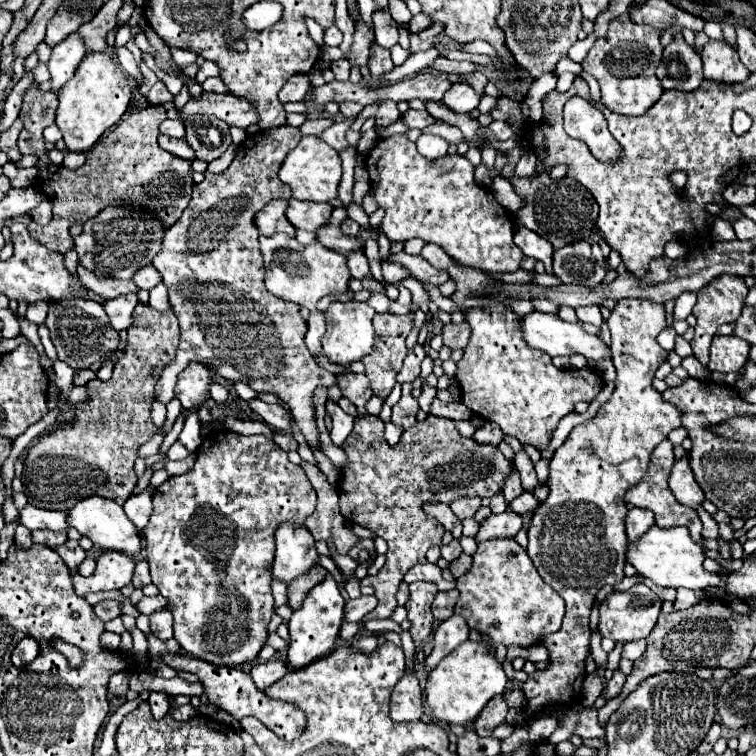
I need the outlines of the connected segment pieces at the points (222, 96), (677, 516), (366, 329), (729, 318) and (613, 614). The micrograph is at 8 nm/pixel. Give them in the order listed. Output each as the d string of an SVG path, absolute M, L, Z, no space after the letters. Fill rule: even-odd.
M204 91L198 99L190 99L184 109L180 109L180 119L186 121L190 115L214 115L228 125L250 127L258 123L256 109L246 99L234 97L230 93L210 93Z
M664 439L664 441L652 451L652 459L650 459L650 465L648 465L648 471L646 471L644 479L642 479L638 485L634 485L632 489L626 491L624 501L626 501L628 507L652 509L654 515L656 515L656 525L662 527L662 529L676 527L676 525L684 525L684 527L688 527L692 539L696 539L696 543L698 543L698 541L702 541L702 535L700 535L700 531L702 531L702 523L700 523L698 513L696 513L694 509L684 507L682 503L678 503L676 497L672 495L670 487L668 487L668 477L670 477L672 465L674 465L674 453L672 453L672 449L674 449L674 445L672 445L668 439Z
M336 301L326 309L326 333L322 337L322 349L332 363L350 367L352 361L360 361L366 353L372 351L374 313L376 311L372 307L368 307L368 303L338 303Z
M720 275L716 279L712 279L706 287L702 287L698 291L698 303L692 311L692 315L696 317L696 327L694 327L694 339L692 339L692 351L694 351L694 357L702 363L702 367L708 365L708 359L710 359L710 343L712 343L712 337L716 333L716 329L722 325L722 323L734 323L740 313L742 313L742 307L744 307L744 299L748 295L748 287L744 283L744 277L738 277L738 275Z
M644 583L634 585L628 591L614 591L608 597L608 601L604 601L600 605L600 615L602 617L600 617L598 629L600 629L602 637L608 637L608 639L614 639L614 641L620 641L620 643L646 639L652 633L652 629L658 621L660 607L662 607L660 597L650 587L646 587Z

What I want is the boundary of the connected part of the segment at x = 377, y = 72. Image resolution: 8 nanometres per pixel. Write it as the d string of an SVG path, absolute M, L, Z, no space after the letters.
M372 45L370 47L370 59L368 59L368 69L370 69L370 75L374 79L378 79L382 73L390 71L394 67L392 59L390 59L390 51L384 49L384 47L378 47L378 45Z

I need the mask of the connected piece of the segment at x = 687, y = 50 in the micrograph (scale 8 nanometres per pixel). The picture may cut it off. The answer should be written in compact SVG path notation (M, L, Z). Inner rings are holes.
M678 35L670 45L664 47L662 61L656 69L662 89L694 91L704 81L700 55Z

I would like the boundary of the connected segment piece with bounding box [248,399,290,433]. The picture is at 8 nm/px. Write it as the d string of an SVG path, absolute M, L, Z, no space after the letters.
M252 399L252 401L248 401L248 405L268 427L282 431L282 433L290 433L290 417L288 417L286 409L282 409L280 405L264 403L260 399Z

